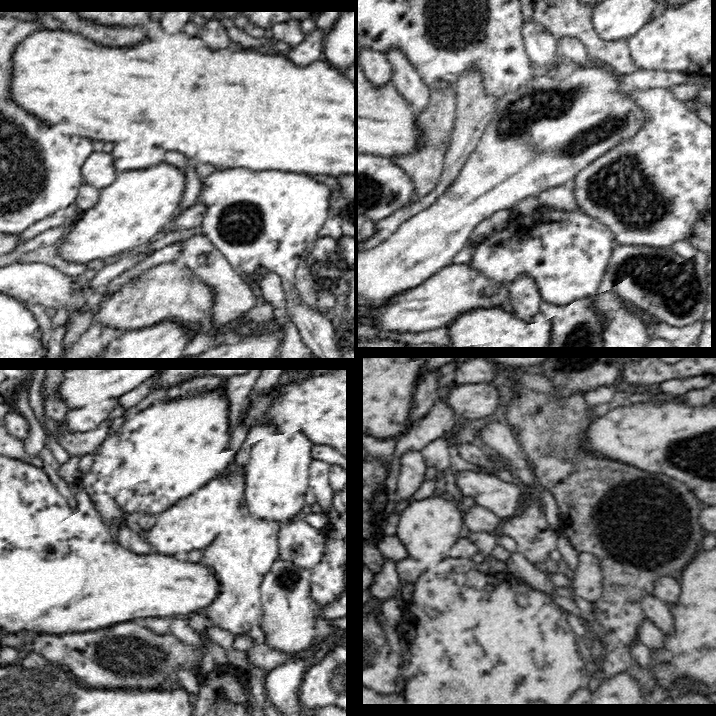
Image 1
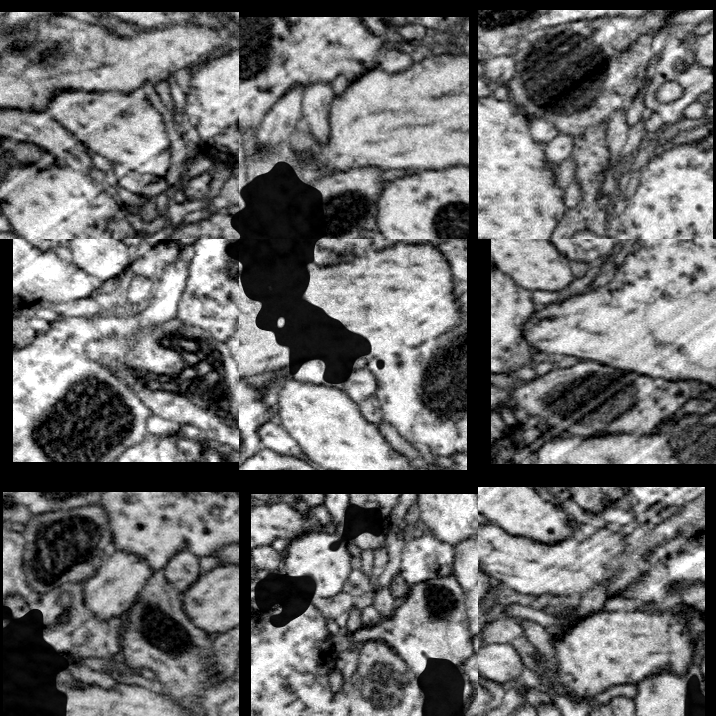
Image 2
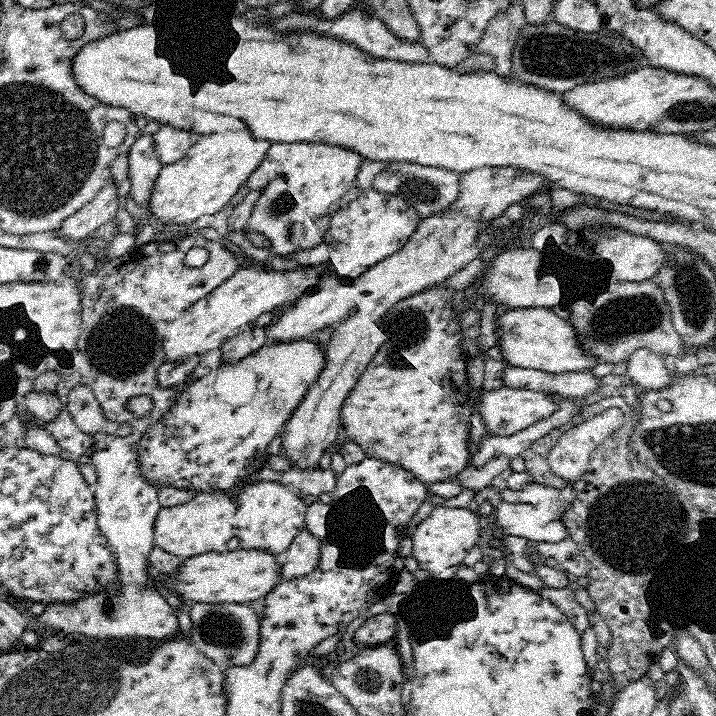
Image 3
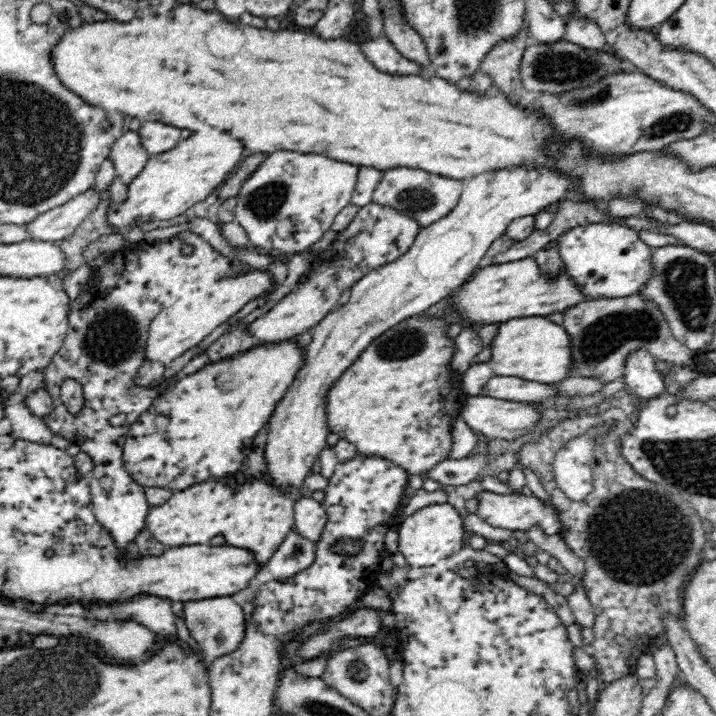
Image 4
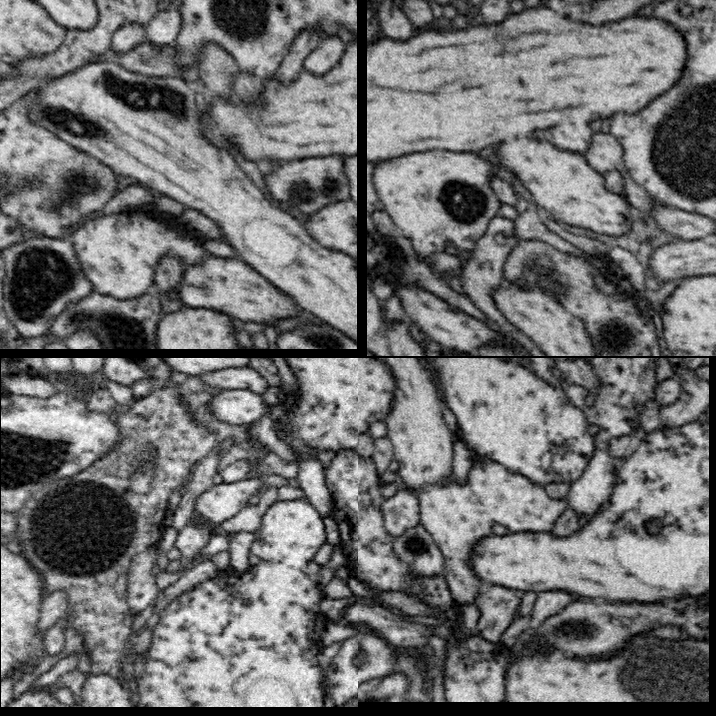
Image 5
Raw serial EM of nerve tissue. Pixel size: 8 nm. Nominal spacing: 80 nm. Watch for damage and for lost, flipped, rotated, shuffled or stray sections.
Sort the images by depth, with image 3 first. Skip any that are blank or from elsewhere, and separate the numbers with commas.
3, 4, 5, 1, 2

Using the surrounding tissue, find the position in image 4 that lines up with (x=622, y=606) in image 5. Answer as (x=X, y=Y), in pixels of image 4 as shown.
(x=86, y=620)

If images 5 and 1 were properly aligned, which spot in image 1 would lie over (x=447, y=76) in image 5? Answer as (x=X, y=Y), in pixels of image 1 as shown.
(x=262, y=94)

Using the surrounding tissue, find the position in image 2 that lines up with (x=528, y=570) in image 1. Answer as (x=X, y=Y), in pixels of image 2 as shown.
(x=674, y=119)

